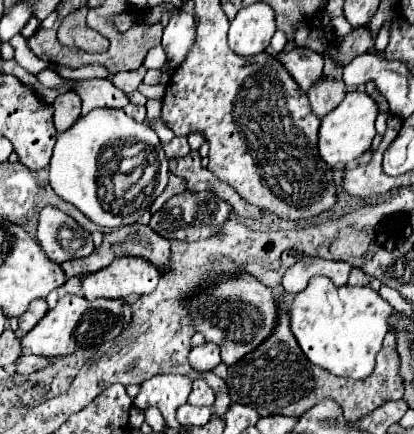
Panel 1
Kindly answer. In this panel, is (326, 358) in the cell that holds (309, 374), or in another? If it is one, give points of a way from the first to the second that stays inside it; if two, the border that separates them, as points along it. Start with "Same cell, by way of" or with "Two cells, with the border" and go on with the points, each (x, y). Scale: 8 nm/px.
Two cells, with the border (294, 335), (300, 350), (302, 350), (304, 356), (314, 366), (319, 366), (331, 372), (334, 376), (360, 380)

